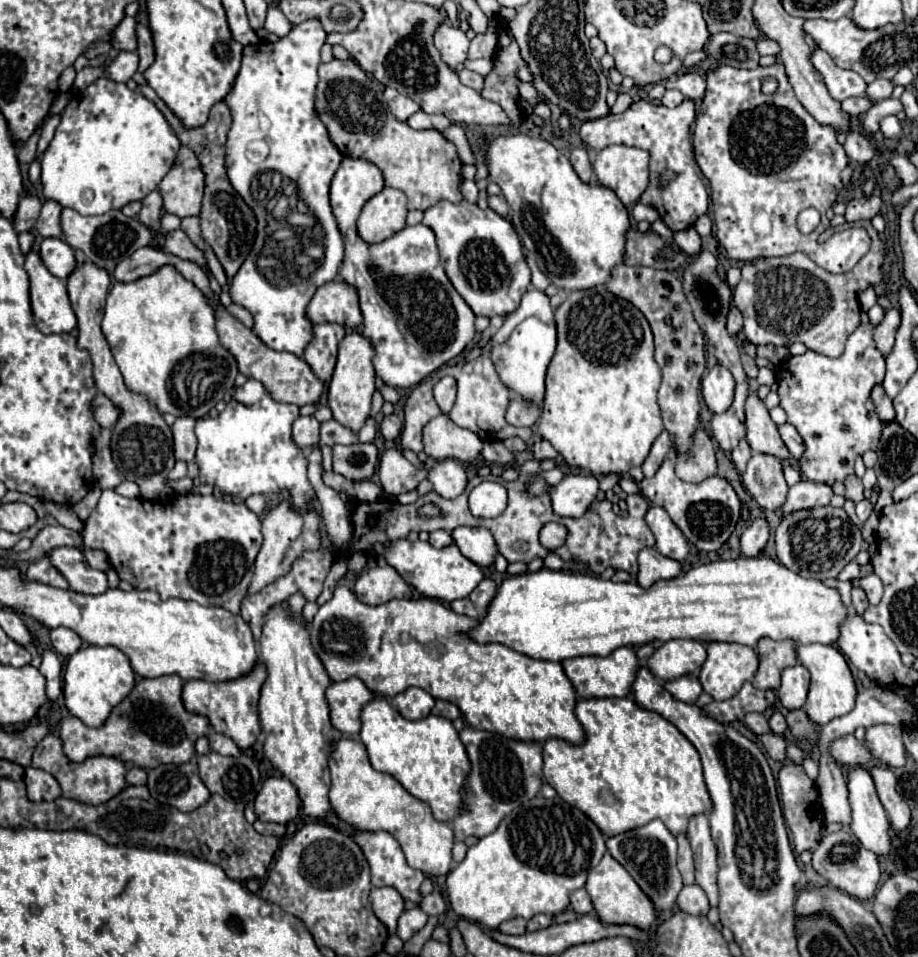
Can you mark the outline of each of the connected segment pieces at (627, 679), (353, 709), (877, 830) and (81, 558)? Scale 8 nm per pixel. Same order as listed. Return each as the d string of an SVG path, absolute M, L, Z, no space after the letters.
M619 647L607 657L573 657L561 661L565 675L573 683L579 699L601 699L601 697L629 697L635 681L639 661L633 647Z
M351 677L339 683L331 683L325 691L329 703L329 715L335 729L343 735L357 735L361 727L359 711L373 699L373 693L365 687L363 681Z
M863 765L849 767L847 789L851 803L851 831L861 841L861 845L877 855L887 855L891 851L889 819L875 793L871 773Z
M57 547L47 553L49 563L69 581L69 589L85 595L101 595L107 591L107 577L103 571L91 569L85 555L77 547Z

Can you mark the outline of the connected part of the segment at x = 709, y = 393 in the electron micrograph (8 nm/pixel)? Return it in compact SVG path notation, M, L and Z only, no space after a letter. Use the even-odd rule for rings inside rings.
M717 363L713 369L709 369L701 379L701 387L703 399L713 413L723 413L727 407L731 407L735 379L727 367Z

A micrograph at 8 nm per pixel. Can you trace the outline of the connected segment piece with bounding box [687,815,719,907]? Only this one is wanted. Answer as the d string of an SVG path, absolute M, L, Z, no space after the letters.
M697 815L689 821L687 837L689 837L693 853L695 853L695 885L699 885L707 893L709 905L717 907L717 901L719 901L719 897L717 897L717 849L711 839L711 827L709 827L707 815Z

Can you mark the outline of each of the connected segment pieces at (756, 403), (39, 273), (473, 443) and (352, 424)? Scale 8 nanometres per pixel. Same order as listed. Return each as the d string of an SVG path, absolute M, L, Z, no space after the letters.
M749 379L749 397L745 401L745 427L747 427L747 441L755 453L769 453L779 459L789 459L791 453L787 451L783 439L779 439L779 429L769 417L769 409L757 395L759 383Z
M37 251L25 257L25 271L29 275L31 309L37 329L45 335L73 331L77 319L65 283L47 271Z
M447 415L431 419L423 429L425 453L433 459L457 459L471 463L481 453L483 441L463 427L457 427Z
M357 331L347 333L343 337L343 341L339 343L337 367L335 367L333 379L327 385L327 399L329 399L329 407L333 411L333 419L353 431L361 429L361 425L365 423L365 419L369 417L369 411L371 411L371 397L375 393L373 355L375 355L373 345L365 335L361 335Z

